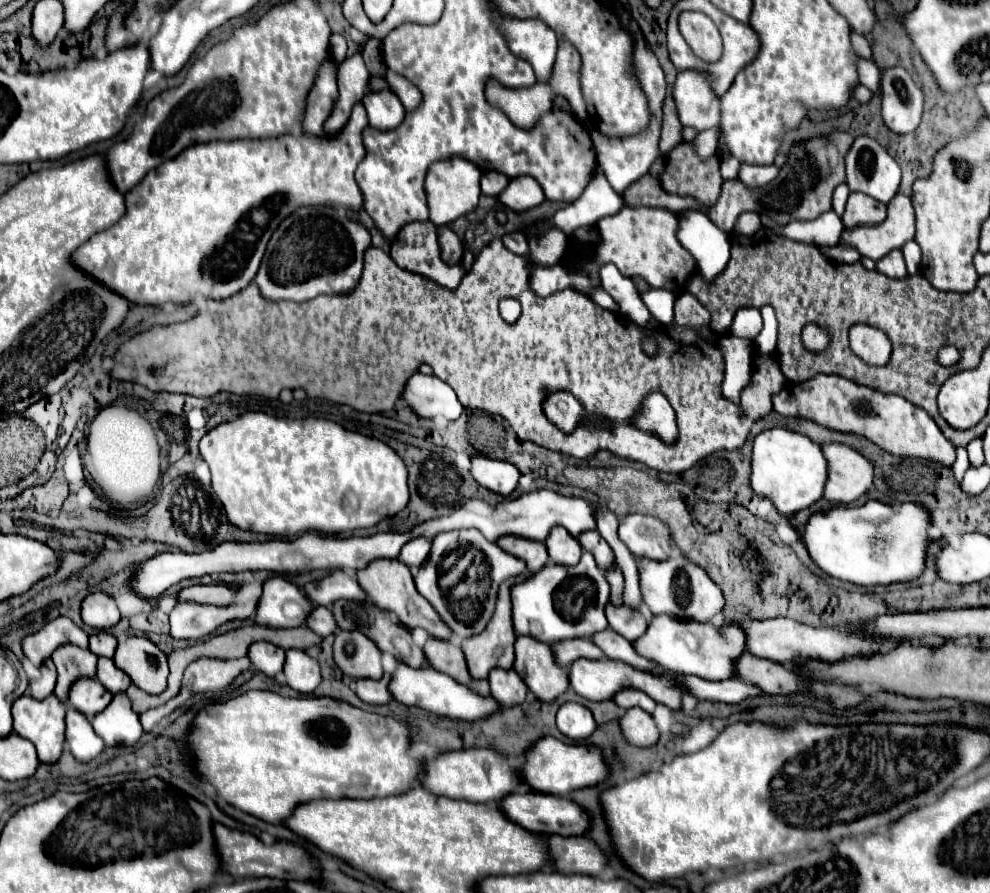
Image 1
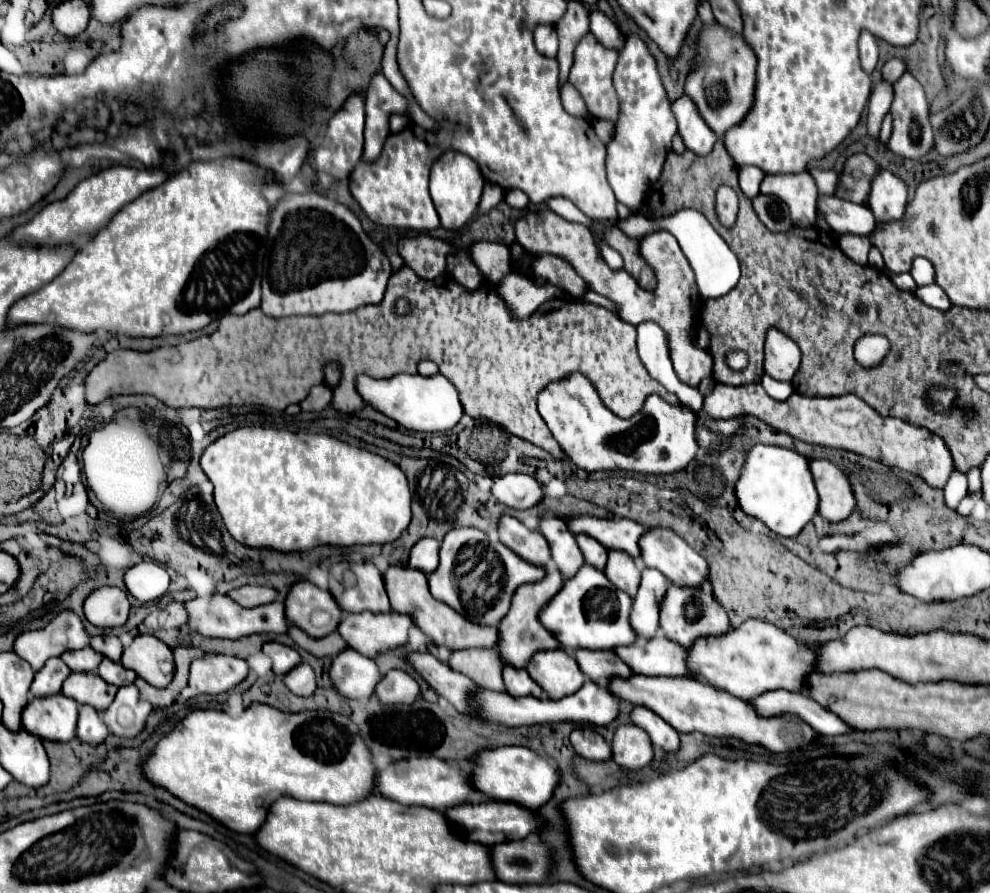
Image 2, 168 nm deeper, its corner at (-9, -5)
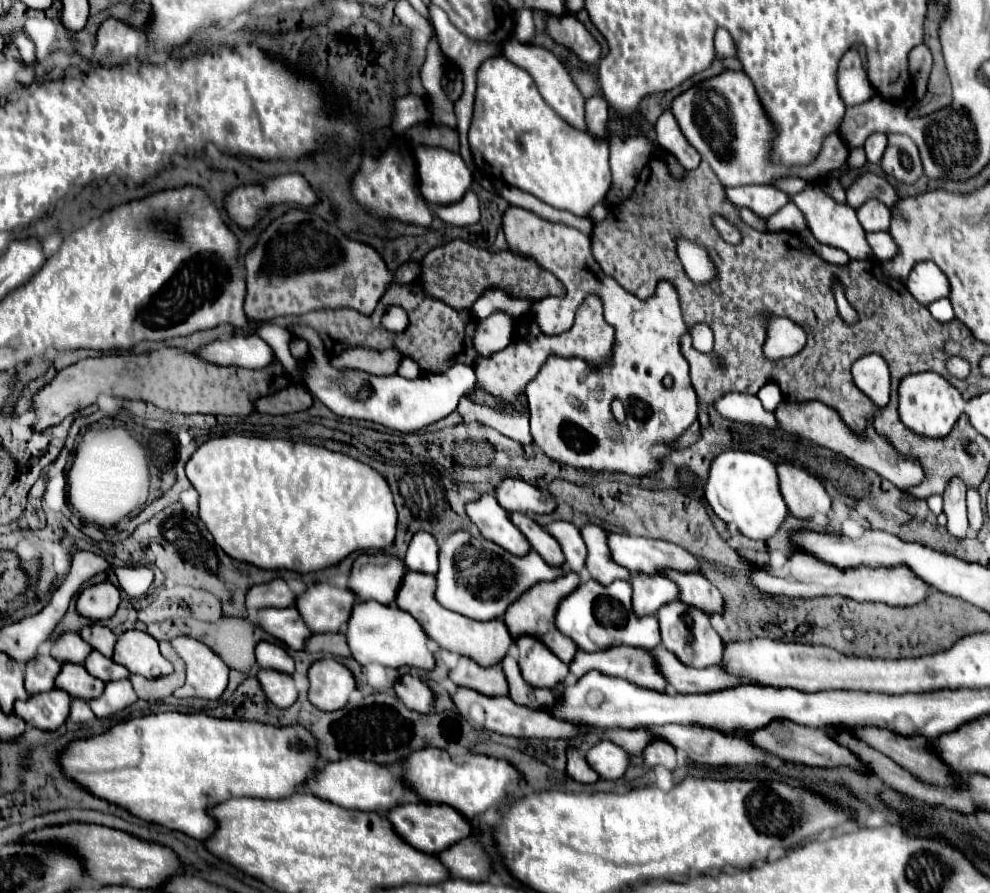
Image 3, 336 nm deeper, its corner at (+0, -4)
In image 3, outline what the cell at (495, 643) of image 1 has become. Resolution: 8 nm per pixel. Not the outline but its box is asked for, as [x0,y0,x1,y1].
[504,572,580,664]

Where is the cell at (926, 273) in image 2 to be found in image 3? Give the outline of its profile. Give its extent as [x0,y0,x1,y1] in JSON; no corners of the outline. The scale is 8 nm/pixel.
[906,262,950,306]

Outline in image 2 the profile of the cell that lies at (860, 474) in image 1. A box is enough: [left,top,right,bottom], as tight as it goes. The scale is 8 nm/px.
[811,459,857,521]

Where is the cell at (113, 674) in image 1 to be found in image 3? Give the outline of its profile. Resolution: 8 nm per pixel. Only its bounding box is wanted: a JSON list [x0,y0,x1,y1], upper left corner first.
[84,650,130,682]

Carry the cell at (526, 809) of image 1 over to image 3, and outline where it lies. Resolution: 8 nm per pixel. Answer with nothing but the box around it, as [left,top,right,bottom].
[384,802,474,854]

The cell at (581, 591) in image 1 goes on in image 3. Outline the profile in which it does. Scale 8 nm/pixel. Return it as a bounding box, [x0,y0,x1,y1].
[556,580,660,652]

